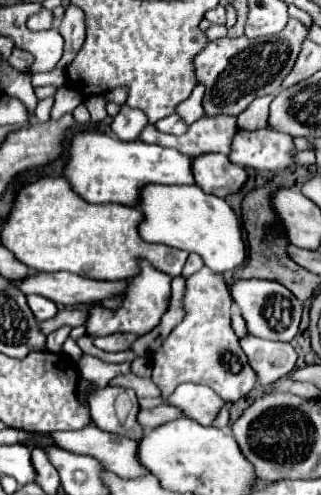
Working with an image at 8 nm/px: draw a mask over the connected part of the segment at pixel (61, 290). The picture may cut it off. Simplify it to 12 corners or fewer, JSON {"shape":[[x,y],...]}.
{"shape":[[29,272],[17,282],[59,306],[97,304],[123,282],[71,272]]}

